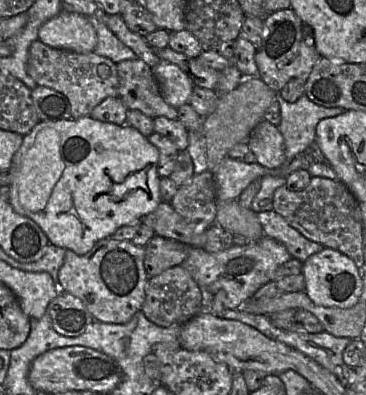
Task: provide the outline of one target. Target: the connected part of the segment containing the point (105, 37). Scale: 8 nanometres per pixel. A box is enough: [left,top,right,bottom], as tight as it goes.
[86,16,136,63]

